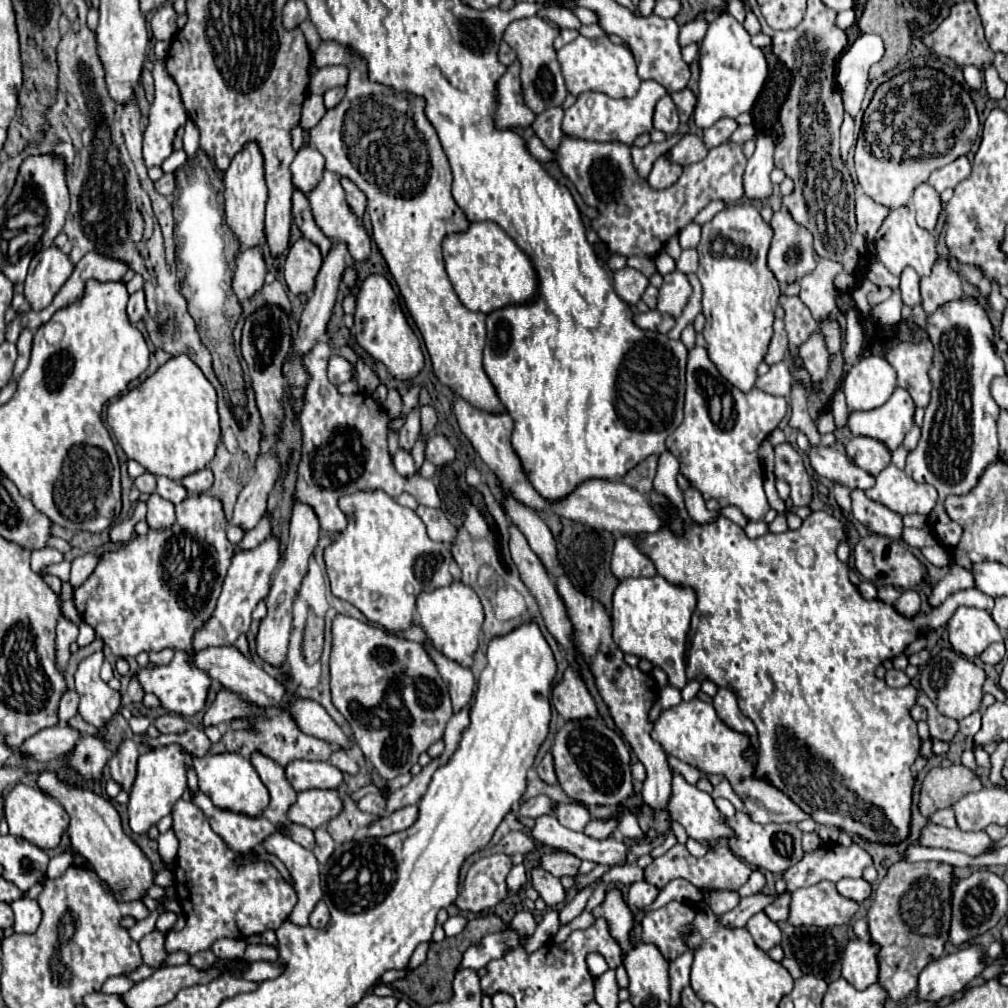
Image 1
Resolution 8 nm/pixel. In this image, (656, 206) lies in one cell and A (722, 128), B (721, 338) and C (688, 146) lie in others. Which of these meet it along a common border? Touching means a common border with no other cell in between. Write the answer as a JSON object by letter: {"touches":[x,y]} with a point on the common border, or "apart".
{"A":{"touches":[719,144]},"B":{"touches":[735,203]},"C":{"touches":[698,160]}}

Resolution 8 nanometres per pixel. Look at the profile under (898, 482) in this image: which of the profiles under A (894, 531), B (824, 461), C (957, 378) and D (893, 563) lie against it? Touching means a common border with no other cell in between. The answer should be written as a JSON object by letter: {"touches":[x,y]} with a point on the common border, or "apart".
{"A":{"touches":[882,504]},"B":{"touches":[872,486]},"C":{"touches":[924,483]},"D":"apart"}

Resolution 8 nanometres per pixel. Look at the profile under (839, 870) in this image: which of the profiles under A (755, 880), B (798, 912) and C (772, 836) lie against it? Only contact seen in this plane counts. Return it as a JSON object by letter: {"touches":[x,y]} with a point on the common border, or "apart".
{"A":"apart","B":{"touches":[815,884]},"C":{"touches":[793,865]}}

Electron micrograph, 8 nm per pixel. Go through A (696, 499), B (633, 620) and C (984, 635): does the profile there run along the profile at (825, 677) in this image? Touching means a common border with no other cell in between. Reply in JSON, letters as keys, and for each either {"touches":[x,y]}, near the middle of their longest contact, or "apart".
{"A":{"touches":[707,523]},"B":{"touches":[690,618]},"C":{"touches":[968,606]}}

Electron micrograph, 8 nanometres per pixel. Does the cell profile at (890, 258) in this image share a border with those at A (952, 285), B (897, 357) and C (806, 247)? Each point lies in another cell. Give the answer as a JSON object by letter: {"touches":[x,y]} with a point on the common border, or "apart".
{"A":{"touches":[931,269]},"B":"apart","C":"apart"}

